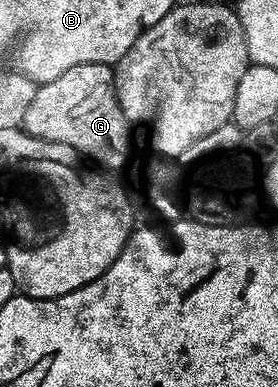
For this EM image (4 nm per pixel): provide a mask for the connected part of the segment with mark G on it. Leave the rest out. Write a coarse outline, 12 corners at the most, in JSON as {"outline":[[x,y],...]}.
{"outline":[[114,68],[40,84],[36,132],[106,168],[129,159]]}

